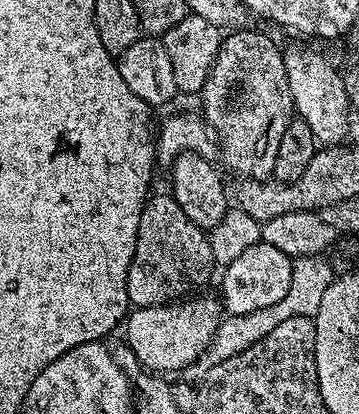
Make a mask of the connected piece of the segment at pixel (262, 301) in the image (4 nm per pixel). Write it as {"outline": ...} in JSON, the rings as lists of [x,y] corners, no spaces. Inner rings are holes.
{"outline":[[[260,240],[257,245],[247,248],[222,271],[220,299],[224,311],[235,317],[252,314],[280,303],[289,294],[293,266],[294,261],[287,254],[268,242]]]}

